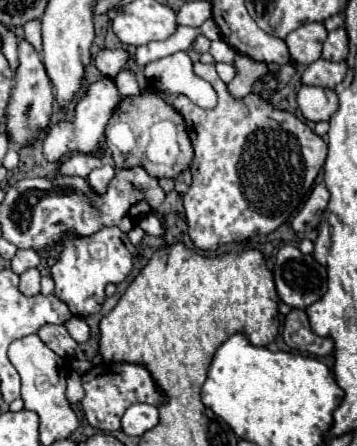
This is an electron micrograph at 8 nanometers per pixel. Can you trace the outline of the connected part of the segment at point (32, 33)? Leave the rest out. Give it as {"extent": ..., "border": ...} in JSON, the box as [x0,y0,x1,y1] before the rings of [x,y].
{"extent":[24,19,42,51],"border":[[[32,19],[30,23],[26,23],[26,27],[24,27],[24,31],[26,31],[26,39],[38,49],[38,51],[42,51],[42,37],[40,37],[40,19]]]}

